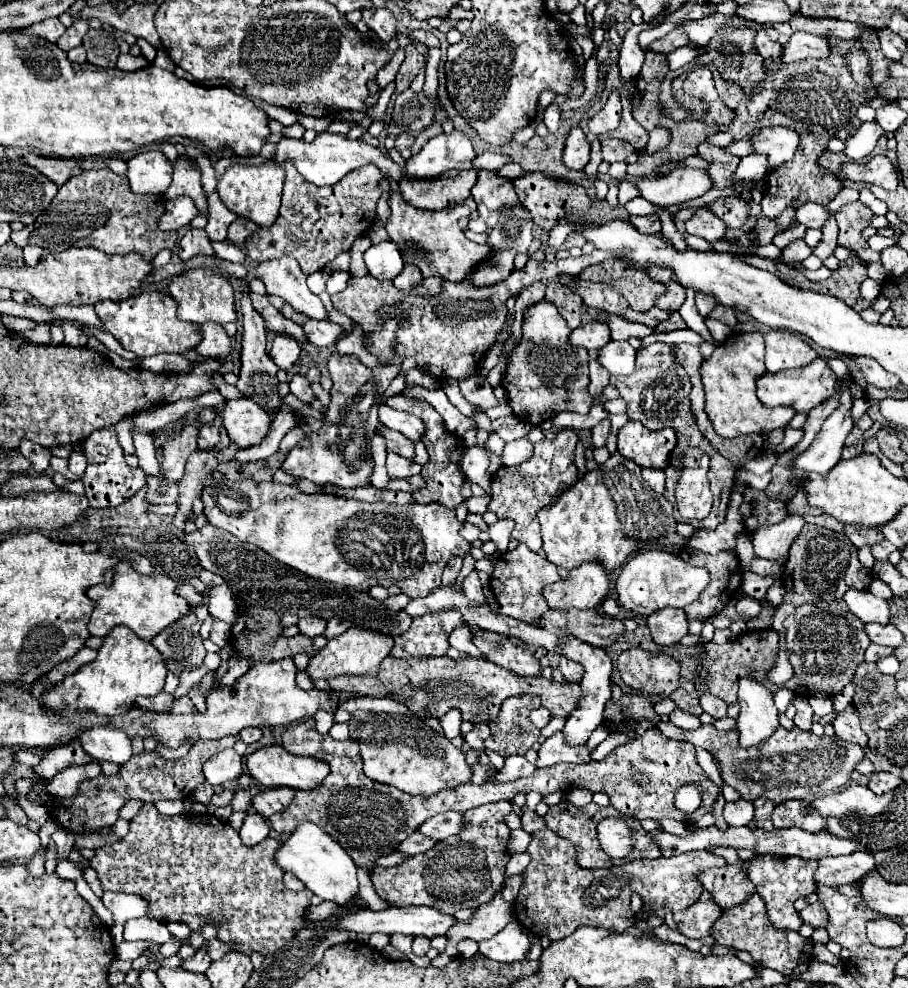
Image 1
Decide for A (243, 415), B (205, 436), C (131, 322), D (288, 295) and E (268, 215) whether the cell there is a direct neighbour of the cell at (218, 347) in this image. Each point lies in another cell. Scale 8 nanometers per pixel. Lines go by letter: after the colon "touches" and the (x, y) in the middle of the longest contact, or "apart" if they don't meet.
A: apart
B: apart
C: touches (200, 337)
D: apart
E: apart

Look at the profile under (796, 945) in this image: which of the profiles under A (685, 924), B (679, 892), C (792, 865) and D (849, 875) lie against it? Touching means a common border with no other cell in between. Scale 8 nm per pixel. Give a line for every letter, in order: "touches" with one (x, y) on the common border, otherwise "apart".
A: touches (714, 921)
B: apart
C: touches (768, 916)
D: apart

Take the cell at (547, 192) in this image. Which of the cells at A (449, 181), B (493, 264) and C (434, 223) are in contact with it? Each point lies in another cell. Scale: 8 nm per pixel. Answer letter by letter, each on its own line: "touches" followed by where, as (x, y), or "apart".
A: apart
B: touches (520, 202)
C: apart

